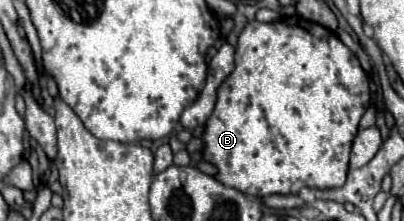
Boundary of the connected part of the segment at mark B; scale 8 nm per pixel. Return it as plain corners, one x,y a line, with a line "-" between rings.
302,18
276,20
276,22
252,20
246,24
246,28
238,36
238,44
235,47
234,72
220,84
214,112
210,114
210,120
204,126
202,158
218,168
214,178
220,184
238,188
240,192
246,192
246,196
250,196
250,198
262,198
262,196
270,196
270,194
298,194
302,188
316,188
316,190
318,188
338,188
338,184
346,182
350,144
354,142
354,136
358,132
358,122
360,122
362,114
366,112
368,102
370,102
370,90
368,90
366,72
362,70
358,58
336,38
336,34
322,28
320,24
314,24
314,22
302,20

